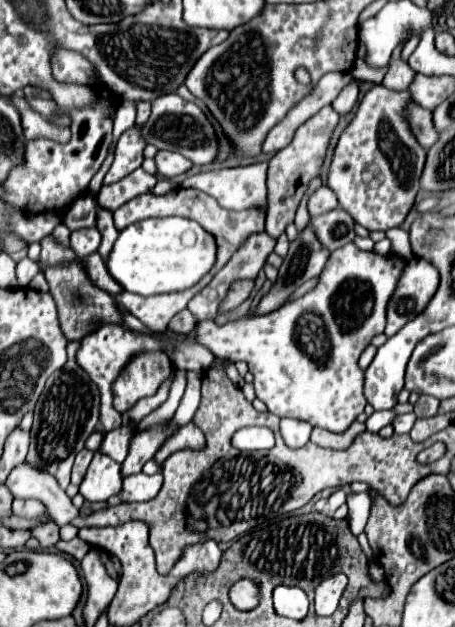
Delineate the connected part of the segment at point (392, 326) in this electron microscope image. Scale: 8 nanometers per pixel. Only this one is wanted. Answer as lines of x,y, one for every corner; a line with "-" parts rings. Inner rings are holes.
413,258
405,264
397,288
387,304
387,328
385,334
397,334
407,322
411,322
437,292
439,274
433,264
421,258

